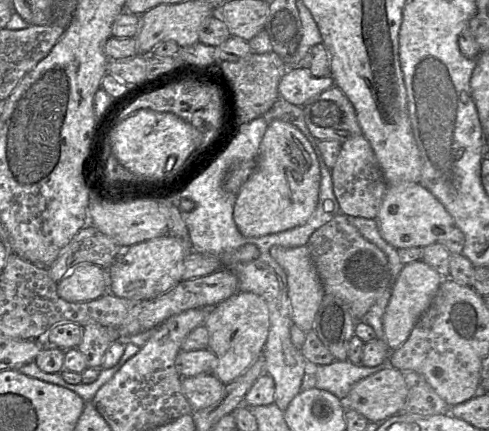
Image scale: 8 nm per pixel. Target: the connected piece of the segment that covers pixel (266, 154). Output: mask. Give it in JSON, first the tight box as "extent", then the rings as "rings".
{"extent":[233,120,321,237],"rings":[[[270,120],[260,143],[256,166],[236,196],[233,219],[244,237],[261,237],[304,224],[319,198],[321,173],[317,155],[296,126]]]}

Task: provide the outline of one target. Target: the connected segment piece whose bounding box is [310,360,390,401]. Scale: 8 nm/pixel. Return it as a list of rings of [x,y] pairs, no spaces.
[[[349,360],[334,361],[329,365],[311,365],[310,371],[317,378],[316,387],[331,392],[339,399],[345,401],[351,388],[363,378],[366,378],[385,367],[387,362],[374,367],[356,365]]]

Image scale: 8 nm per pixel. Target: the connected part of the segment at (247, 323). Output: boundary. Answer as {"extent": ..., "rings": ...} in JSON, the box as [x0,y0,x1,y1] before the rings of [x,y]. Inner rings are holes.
{"extent":[204,291,270,385],"rings":[[[239,291],[208,310],[204,325],[209,332],[208,349],[216,356],[213,374],[226,385],[262,356],[270,329],[268,306],[259,295]]]}

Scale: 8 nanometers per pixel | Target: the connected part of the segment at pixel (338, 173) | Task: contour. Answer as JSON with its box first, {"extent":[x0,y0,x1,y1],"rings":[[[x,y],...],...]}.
{"extent":[331,135,388,218],"rings":[[[364,135],[342,143],[336,164],[331,169],[331,175],[340,213],[347,217],[377,218],[388,185],[374,151]]]}

